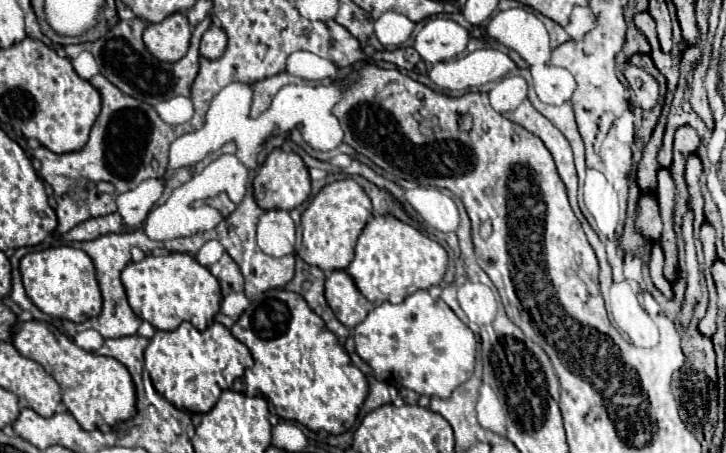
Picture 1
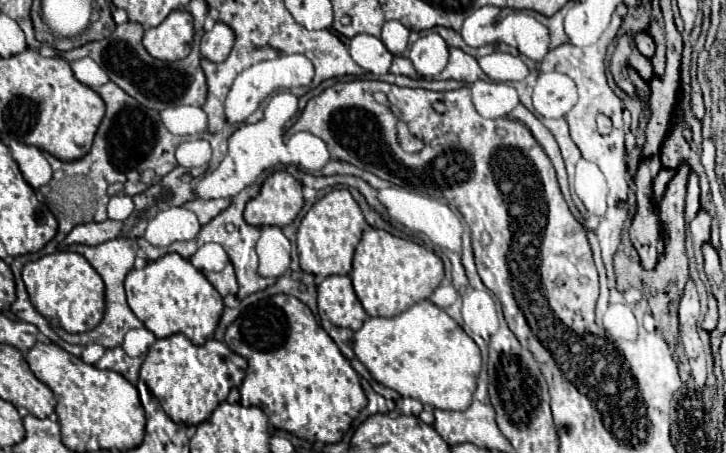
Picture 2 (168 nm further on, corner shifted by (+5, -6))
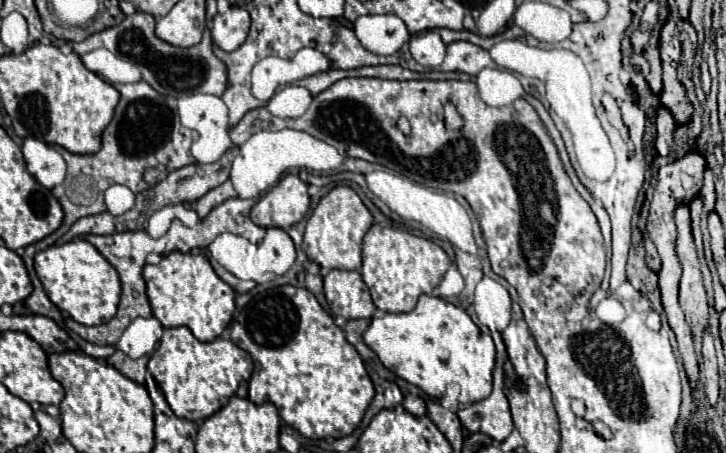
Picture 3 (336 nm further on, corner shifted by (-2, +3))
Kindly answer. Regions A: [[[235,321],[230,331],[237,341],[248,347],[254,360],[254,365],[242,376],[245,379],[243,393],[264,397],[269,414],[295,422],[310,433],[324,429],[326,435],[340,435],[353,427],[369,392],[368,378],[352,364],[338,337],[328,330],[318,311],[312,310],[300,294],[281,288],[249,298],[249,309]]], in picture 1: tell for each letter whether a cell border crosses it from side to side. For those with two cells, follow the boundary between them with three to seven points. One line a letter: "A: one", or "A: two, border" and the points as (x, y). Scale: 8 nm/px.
A: one

